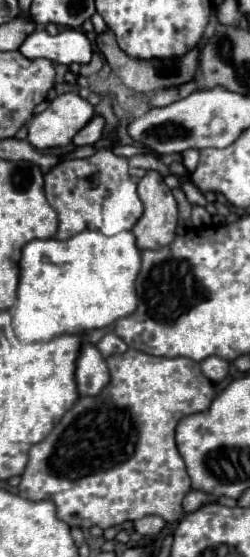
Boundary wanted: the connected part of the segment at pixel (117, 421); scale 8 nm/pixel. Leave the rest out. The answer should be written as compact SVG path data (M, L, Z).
M129 349L121 355L111 355L107 359L107 365L109 365L109 373L111 373L111 381L109 385L97 395L97 397L81 397L65 415L63 419L57 423L57 427L37 445L33 445L29 449L29 463L25 467L25 473L21 475L21 483L19 483L19 495L29 499L29 501L43 501L43 499L49 499L57 505L57 513L59 513L59 519L65 521L67 525L71 527L83 527L83 529L89 529L93 525L101 527L101 529L107 529L107 527L113 527L113 525L119 525L123 521L137 521L137 519L143 519L147 515L159 515L163 517L165 521L177 521L181 515L183 515L183 509L181 509L181 501L183 497L191 491L191 479L185 471L185 463L177 451L177 443L175 443L175 427L177 423L187 417L187 415L193 415L193 413L207 413L213 397L215 397L215 391L213 391L213 383L209 379L205 379L205 375L201 373L199 369L199 363L191 361L191 359L185 359L185 357L175 357L175 359L167 359L167 357L153 357L153 355L147 355L147 353L141 353L137 349Z

